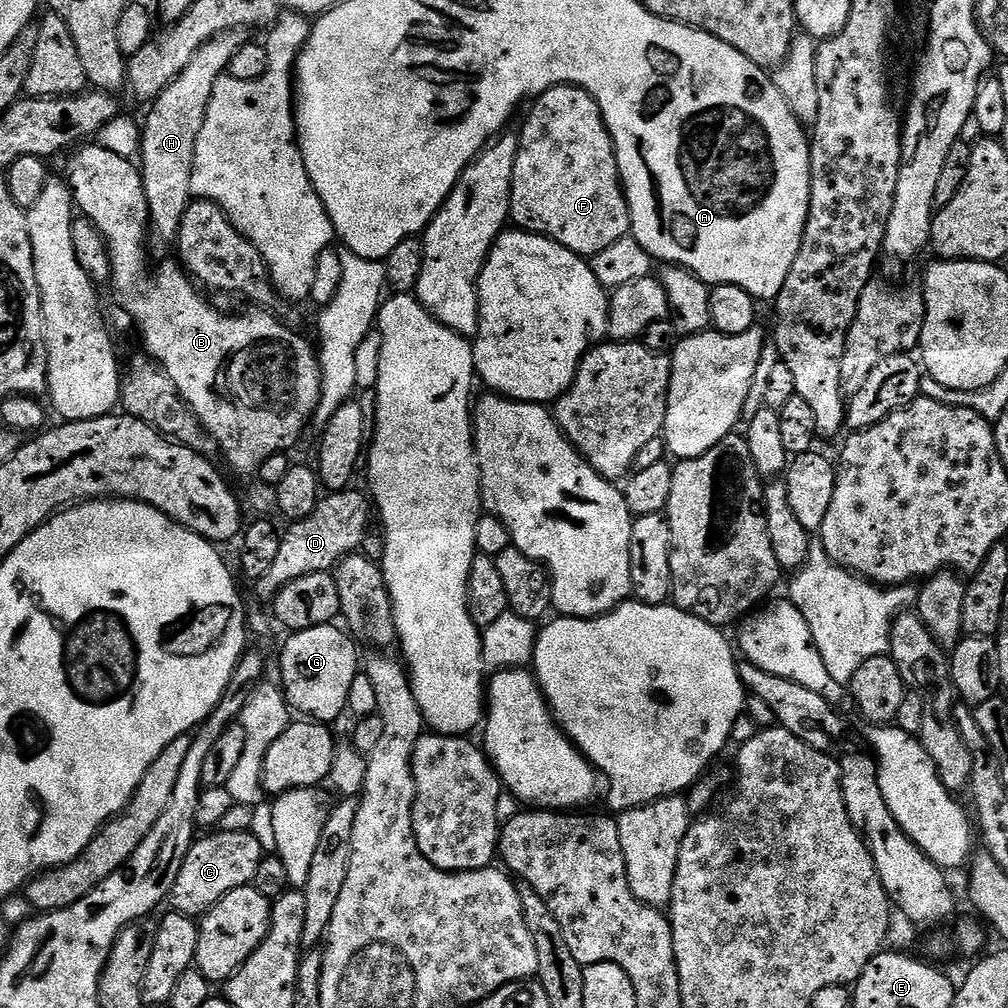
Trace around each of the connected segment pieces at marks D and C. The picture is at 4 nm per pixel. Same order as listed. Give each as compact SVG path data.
M345 490L343 492L328 492L319 502L314 510L314 514L310 514L306 518L297 520L287 525L283 529L280 546L276 561L272 565L272 569L268 573L262 574L262 578L255 581L254 588L262 599L268 602L275 601L284 587L290 582L294 582L298 578L302 578L306 574L314 574L315 572L332 572L341 560L353 554L359 553L364 546L364 539L370 534L368 523L374 520L374 504L367 495L364 496L357 490Z
M224 830L201 835L186 854L186 862L182 862L182 870L178 870L178 878L174 878L174 886L167 898L171 911L199 918L209 912L219 900L226 898L230 890L252 884L260 873L266 853L259 838L252 832L220 831Z

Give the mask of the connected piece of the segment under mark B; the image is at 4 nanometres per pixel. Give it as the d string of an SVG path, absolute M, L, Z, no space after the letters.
M89 143L89 148L81 147L76 157L72 160L72 180L70 179L70 187L72 190L72 199L75 207L80 208L83 215L90 222L94 222L98 226L102 235L108 243L108 253L112 259L112 279L111 287L116 287L116 292L120 295L120 304L128 311L130 319L136 323L136 328L140 331L140 336L144 339L144 344L148 347L147 355L164 371L170 378L170 382L174 382L174 386L179 390L180 396L187 402L188 407L202 422L205 430L216 439L216 447L222 453L224 452L224 460L237 472L240 476L255 477L259 473L262 462L266 462L266 458L270 458L279 452L287 453L288 448L292 448L300 440L300 435L304 432L304 427L308 423L313 423L316 408L320 405L320 391L323 388L323 376L320 373L320 357L317 349L304 336L299 336L292 328L287 328L278 317L272 313L272 310L265 310L260 306L249 307L249 312L244 312L241 316L227 316L224 312L219 312L210 301L209 297L190 279L187 271L179 263L164 264L157 270L156 276L148 273L148 240L150 244L150 221L148 219L148 199L146 198L146 190L144 189L144 177L141 169L135 163L131 164L127 155L121 154L115 147L99 148L98 145Z

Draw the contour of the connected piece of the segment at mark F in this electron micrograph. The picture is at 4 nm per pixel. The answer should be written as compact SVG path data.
M575 84L548 88L531 101L530 107L524 129L518 132L520 149L514 162L511 223L517 229L550 238L574 254L591 258L598 254L598 250L606 250L606 246L632 231L632 215L624 196L624 185L620 182L612 135L604 125L604 116L596 99Z

